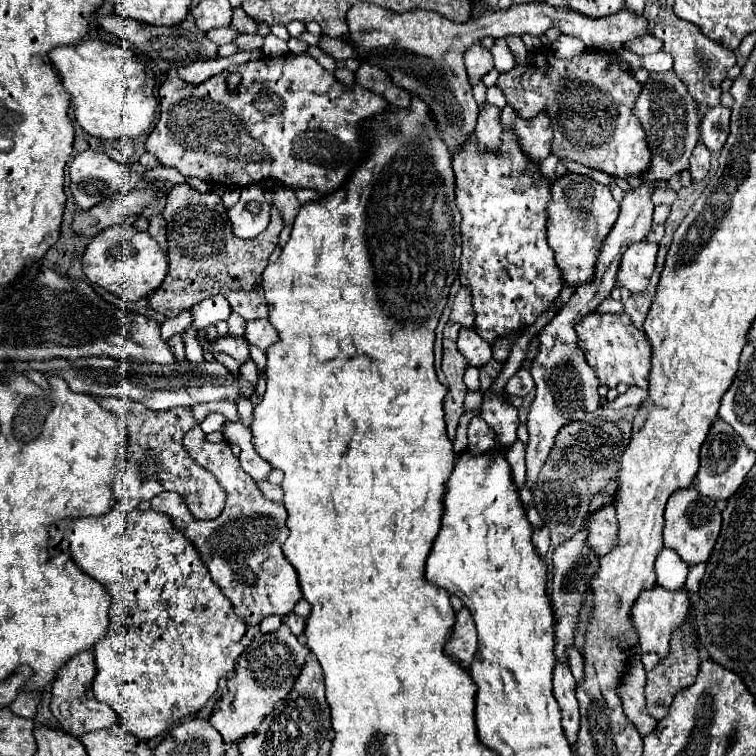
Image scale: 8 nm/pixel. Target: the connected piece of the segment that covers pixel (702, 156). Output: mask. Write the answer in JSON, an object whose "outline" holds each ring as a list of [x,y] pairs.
{"outline":[[[699,142],[693,150],[693,158],[691,158],[691,166],[689,166],[693,182],[701,182],[707,176],[709,168],[711,168],[711,152],[705,150],[705,146],[701,146],[701,142]]]}

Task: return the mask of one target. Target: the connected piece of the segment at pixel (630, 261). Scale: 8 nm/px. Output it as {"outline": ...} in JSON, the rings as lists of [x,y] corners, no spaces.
{"outline":[[[633,242],[627,246],[623,252],[619,270],[617,270],[617,280],[621,282],[623,288],[629,292],[641,292],[649,284],[651,272],[655,268],[655,256],[657,256],[659,246],[655,242]]]}

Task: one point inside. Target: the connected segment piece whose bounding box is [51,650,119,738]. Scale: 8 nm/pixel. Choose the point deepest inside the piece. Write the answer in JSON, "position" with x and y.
{"position":[72,703]}

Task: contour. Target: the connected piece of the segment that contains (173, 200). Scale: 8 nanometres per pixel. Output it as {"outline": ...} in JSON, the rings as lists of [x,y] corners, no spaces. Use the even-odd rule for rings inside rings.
{"outline":[[[185,184],[173,186],[167,194],[167,204],[163,216],[167,220],[167,256],[169,256],[169,274],[165,282],[153,292],[149,304],[153,310],[163,316],[177,316],[181,310],[189,310],[201,300],[221,294],[229,300],[231,310],[237,312],[243,320],[255,320],[267,316],[267,300],[261,288],[261,274],[269,264],[269,256],[279,242],[279,232],[283,230],[283,214],[273,206],[273,218],[267,226],[267,238],[263,242],[249,242],[235,238],[231,232],[229,220],[225,216],[225,208],[219,194],[213,192],[197,192]],[[203,218],[221,218],[219,226],[209,228],[191,228],[191,220]]]}

